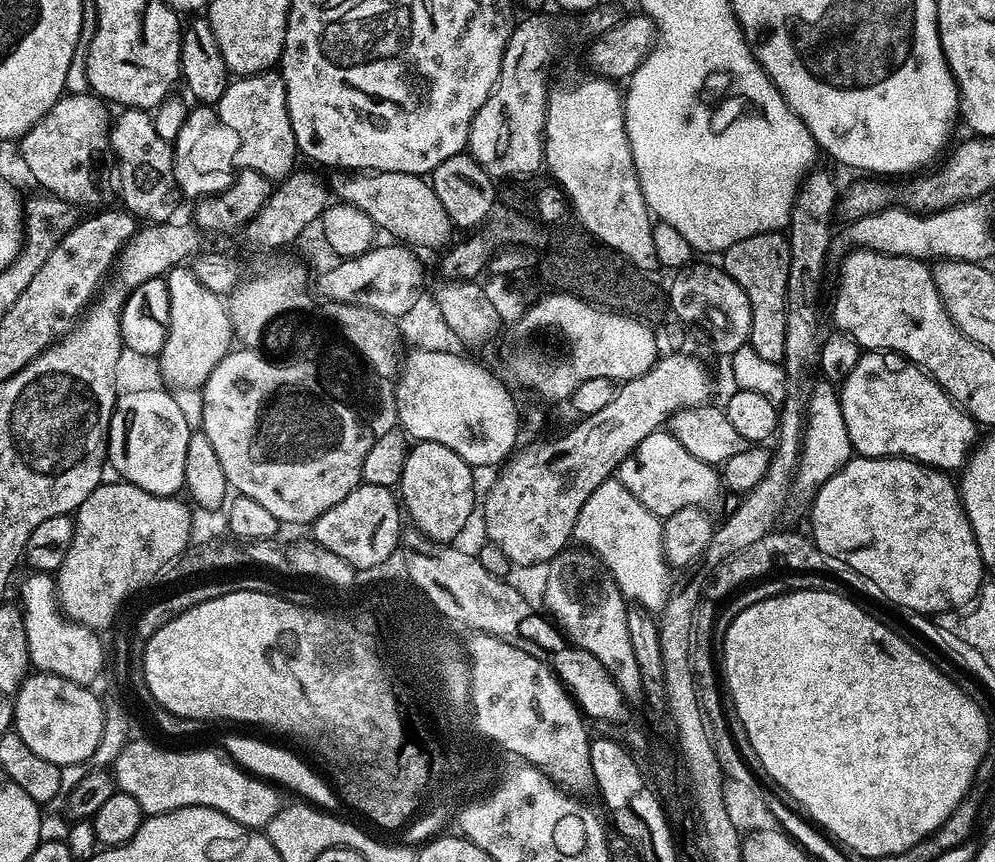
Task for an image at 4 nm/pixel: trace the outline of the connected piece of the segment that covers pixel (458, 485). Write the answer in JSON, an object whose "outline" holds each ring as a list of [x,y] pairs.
{"outline":[[[421,440],[407,449],[398,483],[398,496],[403,511],[413,525],[429,540],[452,542],[468,524],[472,516],[472,503],[476,500],[476,488],[472,485],[474,469],[454,450],[438,442]]]}

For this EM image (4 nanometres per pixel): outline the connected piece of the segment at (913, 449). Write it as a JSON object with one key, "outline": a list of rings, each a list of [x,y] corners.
{"outline":[[[865,351],[839,385],[838,395],[856,456],[903,458],[937,470],[960,470],[968,464],[978,440],[976,421],[952,403],[948,393],[924,369],[909,364],[903,356]]]}

